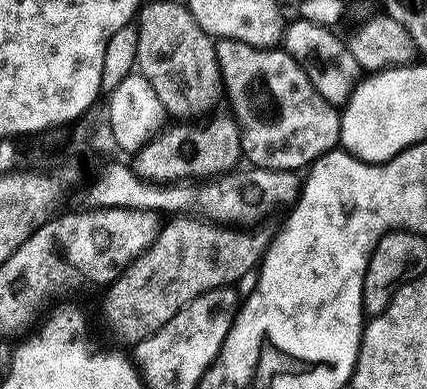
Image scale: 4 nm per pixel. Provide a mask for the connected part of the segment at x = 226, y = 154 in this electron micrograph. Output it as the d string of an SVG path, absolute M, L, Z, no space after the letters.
M226 116L217 122L211 122L207 127L199 126L203 124L175 124L175 127L164 129L157 134L150 142L146 142L140 150L134 151L133 160L129 165L138 178L152 184L183 184L188 180L215 180L226 170L234 168L241 162L241 147L239 144L239 124L234 117Z

